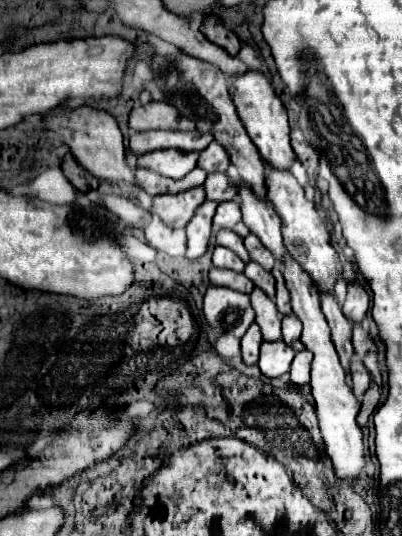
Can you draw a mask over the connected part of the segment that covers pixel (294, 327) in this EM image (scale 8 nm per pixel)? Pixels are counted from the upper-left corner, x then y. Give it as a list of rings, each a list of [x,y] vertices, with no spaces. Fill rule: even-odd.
[[[295,314],[283,318],[283,340],[293,348],[293,350],[303,350],[305,346],[301,344],[301,322],[297,320]]]

